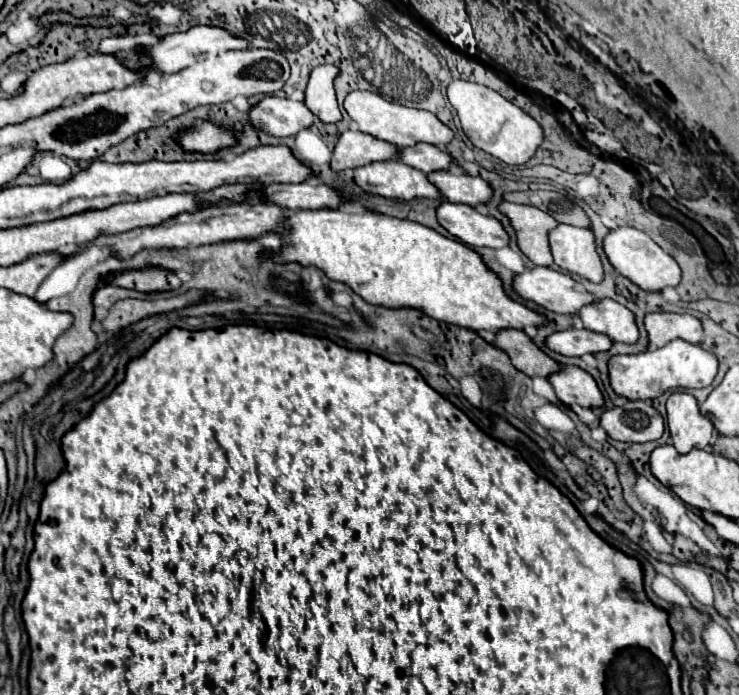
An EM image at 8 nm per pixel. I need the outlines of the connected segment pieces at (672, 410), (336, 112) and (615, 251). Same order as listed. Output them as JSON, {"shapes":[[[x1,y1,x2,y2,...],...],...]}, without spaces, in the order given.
{"shapes":[[[674,392,666,400,666,426,672,446,680,454,706,448,714,434,712,422,700,414,696,398,688,392]],[[328,64,316,66,310,72,310,80,304,90,304,104,324,124,338,122,342,118,338,102,336,102,334,86,332,86,332,80,338,76,338,72,340,70,336,66,328,66]],[[616,228,604,236,604,254,608,262,620,272,624,278,632,280,644,292,660,292,666,286,678,286,680,282,680,266,676,260,666,254,646,232,636,228]]]}

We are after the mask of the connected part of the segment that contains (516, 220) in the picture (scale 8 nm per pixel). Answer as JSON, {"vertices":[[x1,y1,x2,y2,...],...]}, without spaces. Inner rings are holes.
{"vertices":[[500,202,498,210,510,220,520,252,536,266,552,266,548,232,556,228,558,222,534,206]]}

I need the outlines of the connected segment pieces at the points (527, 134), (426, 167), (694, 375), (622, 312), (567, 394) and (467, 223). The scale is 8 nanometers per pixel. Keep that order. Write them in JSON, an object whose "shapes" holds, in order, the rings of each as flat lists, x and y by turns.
{"shapes":[[[452,80,446,88,446,98,452,104,452,108,458,112,462,130,470,138,470,142,476,148,488,152,490,156,510,166,526,164,544,140,542,128,532,116,528,116,524,110,520,110,518,106,514,106,498,92,486,86,480,86,476,82,466,82,466,80]],[[416,144,412,148,398,148,398,162,430,174,436,170,446,170,452,164,452,158,448,152,432,144]],[[672,340,672,344,666,344,664,348,648,348,640,354,612,356,608,360,610,386,618,396,628,400,652,400,672,388,704,388,712,384,716,372,716,356,686,340]],[[610,298,594,300,592,304,580,308,578,314,586,330,600,332,608,336,612,342,632,344,638,340,638,328,634,322,634,314,626,306]],[[560,364,560,370,550,374,548,382,564,406,580,404,584,408,592,408,604,404,594,378,578,366]],[[442,202,436,208,436,218,442,228,468,246,504,248,508,246,508,234,502,224,490,216,478,214,472,206]]]}

